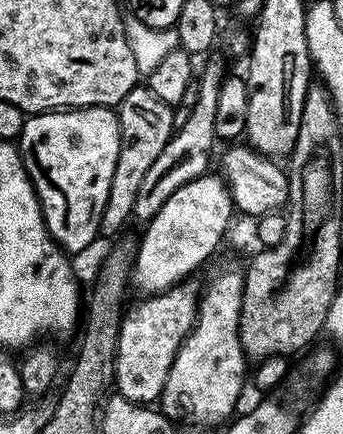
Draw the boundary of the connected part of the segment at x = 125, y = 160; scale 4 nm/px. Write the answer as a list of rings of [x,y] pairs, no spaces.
[[[147,86],[132,88],[119,105],[121,121],[121,145],[119,158],[115,162],[115,174],[111,174],[111,190],[107,194],[107,206],[103,210],[100,235],[116,237],[121,227],[133,216],[135,198],[139,198],[139,185],[155,158],[163,154],[163,146],[173,137],[173,108],[167,102],[159,102]]]

